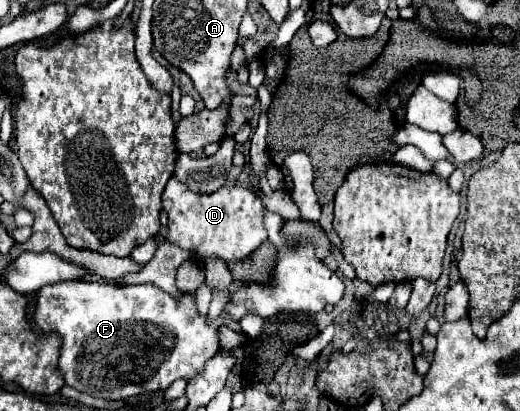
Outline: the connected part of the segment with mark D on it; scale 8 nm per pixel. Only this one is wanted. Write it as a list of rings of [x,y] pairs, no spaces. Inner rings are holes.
[[[171,176],[163,190],[163,208],[168,216],[167,240],[193,250],[195,260],[219,256],[227,264],[237,262],[251,256],[253,250],[267,238],[263,226],[263,202],[253,190],[223,186],[215,194],[197,194]]]

